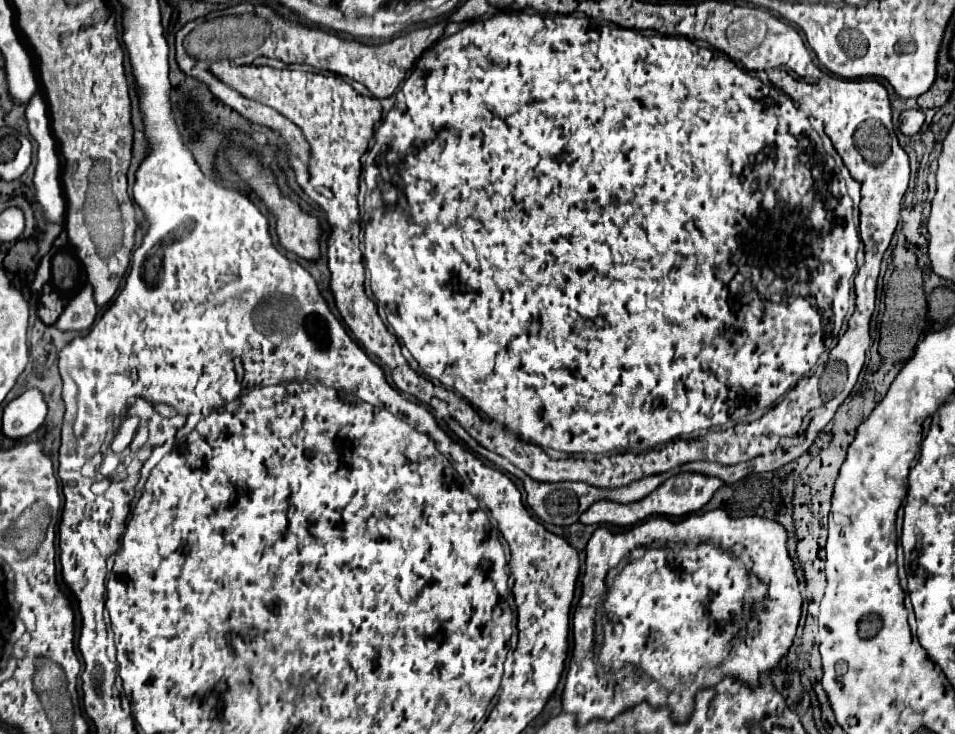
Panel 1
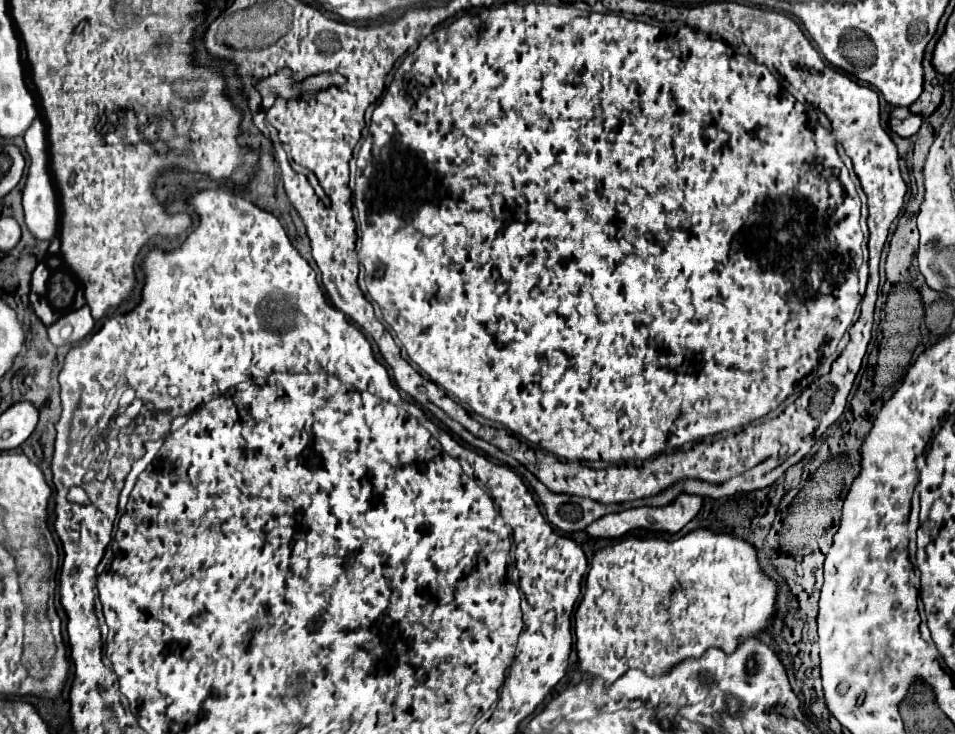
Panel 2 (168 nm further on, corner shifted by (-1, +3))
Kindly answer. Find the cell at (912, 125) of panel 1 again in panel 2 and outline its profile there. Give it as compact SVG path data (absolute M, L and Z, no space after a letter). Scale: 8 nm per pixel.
M906 106L894 108L894 112L890 116L892 132L896 132L902 138L914 136L920 130L920 124L922 124L922 116L910 112L910 108L906 108Z

